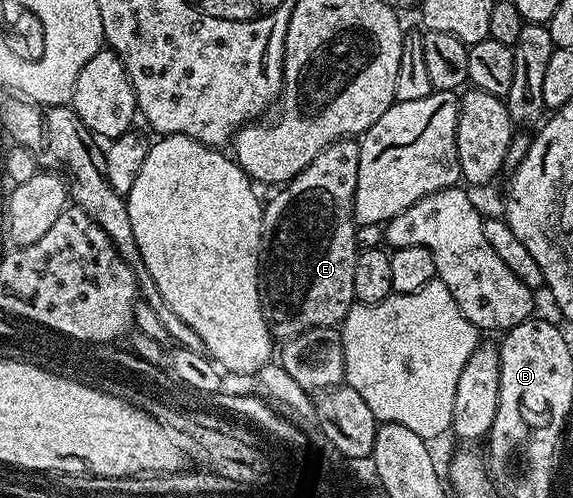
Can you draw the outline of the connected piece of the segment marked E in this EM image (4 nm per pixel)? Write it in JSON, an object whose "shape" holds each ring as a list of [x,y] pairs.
{"shape":[[[356,138],[336,139],[331,145],[327,145],[317,154],[311,165],[304,167],[294,179],[289,180],[280,188],[281,191],[270,203],[264,204],[261,213],[261,269],[259,272],[259,286],[261,288],[261,308],[265,319],[269,323],[269,330],[272,331],[274,340],[284,341],[294,339],[299,333],[316,327],[337,327],[345,319],[346,313],[352,309],[355,302],[355,261],[357,260],[357,229],[358,222],[353,218],[353,198],[357,188],[359,177],[359,149],[360,142]]]}

